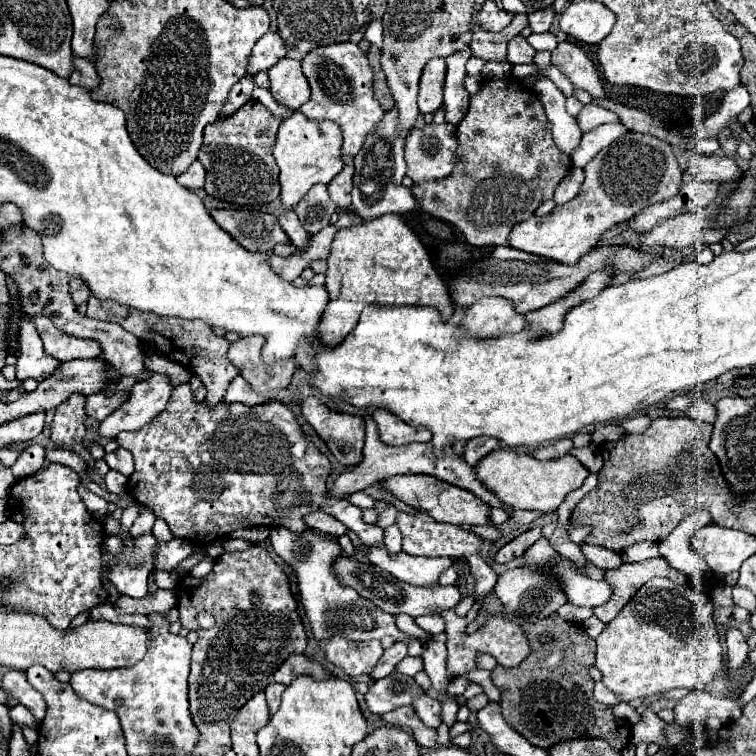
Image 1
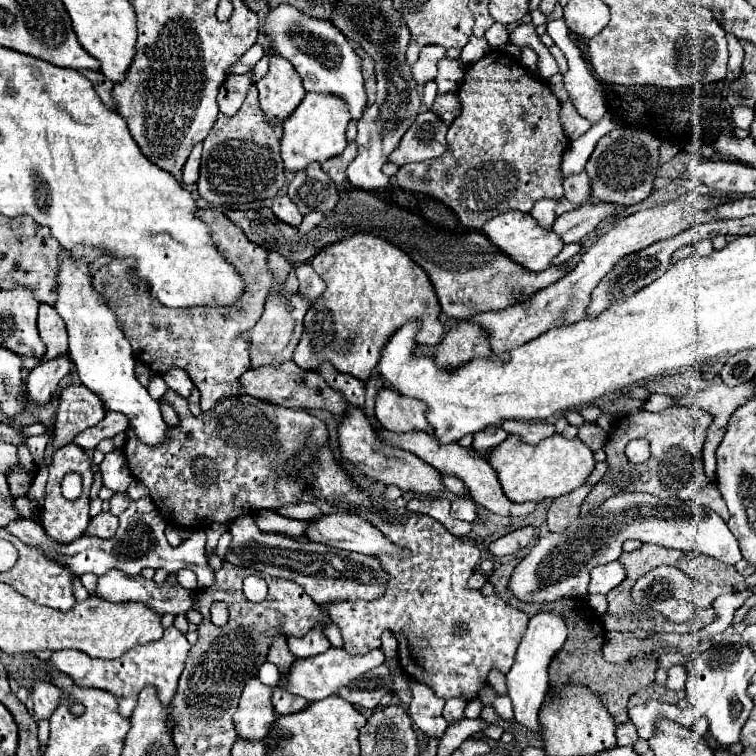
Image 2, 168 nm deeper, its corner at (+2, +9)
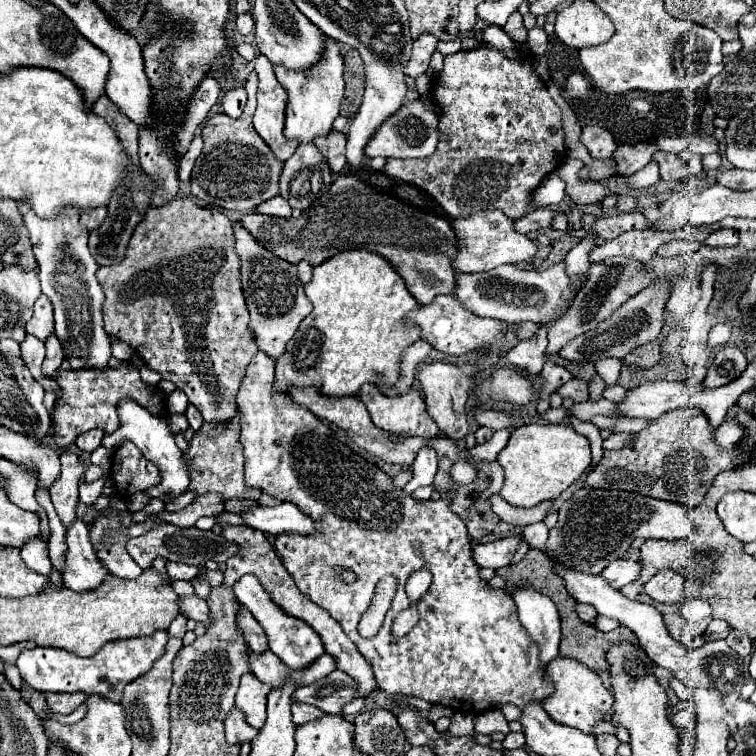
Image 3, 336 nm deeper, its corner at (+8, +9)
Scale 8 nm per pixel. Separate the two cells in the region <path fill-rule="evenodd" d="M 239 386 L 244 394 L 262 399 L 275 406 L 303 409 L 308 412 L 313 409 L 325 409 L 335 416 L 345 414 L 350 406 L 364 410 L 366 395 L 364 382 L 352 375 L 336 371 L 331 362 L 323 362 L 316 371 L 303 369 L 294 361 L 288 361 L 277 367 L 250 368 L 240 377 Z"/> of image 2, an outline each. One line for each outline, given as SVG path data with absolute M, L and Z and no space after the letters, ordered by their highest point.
M288 361L277 367L250 368L240 377L239 386L244 394L280 407L303 409L308 412L313 409L325 409L335 416L345 414L350 407L350 403L343 397L343 394L333 391L316 371L303 369L294 361Z
M323 362L316 369L316 373L338 393L343 394L343 397L350 403L350 406L359 407L364 410L366 387L365 383L352 375L344 374L335 370L331 362Z

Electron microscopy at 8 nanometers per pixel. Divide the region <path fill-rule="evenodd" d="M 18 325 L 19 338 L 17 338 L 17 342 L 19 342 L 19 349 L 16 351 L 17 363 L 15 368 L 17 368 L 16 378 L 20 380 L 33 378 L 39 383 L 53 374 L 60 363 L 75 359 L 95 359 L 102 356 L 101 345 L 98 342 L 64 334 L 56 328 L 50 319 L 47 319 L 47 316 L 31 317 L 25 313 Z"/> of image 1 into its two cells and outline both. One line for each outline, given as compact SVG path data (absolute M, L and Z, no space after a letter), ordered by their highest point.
M25 313L18 325L16 378L20 380L33 378L37 383L46 380L47 376L53 374L60 366L60 362L46 354L36 324L30 315Z
M47 316L32 317L39 332L46 354L58 362L70 362L75 359L95 359L102 356L101 345L95 340L77 338L64 334Z

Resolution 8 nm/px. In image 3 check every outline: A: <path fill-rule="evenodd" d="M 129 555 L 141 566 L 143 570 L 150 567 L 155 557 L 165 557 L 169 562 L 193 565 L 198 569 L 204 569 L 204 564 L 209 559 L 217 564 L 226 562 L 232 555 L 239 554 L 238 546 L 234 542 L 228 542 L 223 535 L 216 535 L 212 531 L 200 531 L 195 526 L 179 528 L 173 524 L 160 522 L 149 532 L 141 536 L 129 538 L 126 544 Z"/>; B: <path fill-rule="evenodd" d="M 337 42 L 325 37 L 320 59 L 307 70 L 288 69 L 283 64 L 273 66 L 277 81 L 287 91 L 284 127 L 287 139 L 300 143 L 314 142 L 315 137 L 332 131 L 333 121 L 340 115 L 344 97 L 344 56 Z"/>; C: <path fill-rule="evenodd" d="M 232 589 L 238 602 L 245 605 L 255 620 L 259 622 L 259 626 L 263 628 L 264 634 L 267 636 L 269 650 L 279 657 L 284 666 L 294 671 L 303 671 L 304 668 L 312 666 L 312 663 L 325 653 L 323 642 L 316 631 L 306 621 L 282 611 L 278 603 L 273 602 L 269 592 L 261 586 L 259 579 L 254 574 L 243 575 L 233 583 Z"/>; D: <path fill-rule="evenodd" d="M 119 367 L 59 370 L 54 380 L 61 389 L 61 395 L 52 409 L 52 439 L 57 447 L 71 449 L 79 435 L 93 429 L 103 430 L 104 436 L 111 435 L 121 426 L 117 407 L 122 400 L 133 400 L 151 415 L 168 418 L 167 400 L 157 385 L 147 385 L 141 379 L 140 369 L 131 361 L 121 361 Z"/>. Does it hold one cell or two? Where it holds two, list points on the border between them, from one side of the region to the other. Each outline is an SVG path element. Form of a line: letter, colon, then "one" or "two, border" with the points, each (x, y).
A: one
B: one
C: one
D: one

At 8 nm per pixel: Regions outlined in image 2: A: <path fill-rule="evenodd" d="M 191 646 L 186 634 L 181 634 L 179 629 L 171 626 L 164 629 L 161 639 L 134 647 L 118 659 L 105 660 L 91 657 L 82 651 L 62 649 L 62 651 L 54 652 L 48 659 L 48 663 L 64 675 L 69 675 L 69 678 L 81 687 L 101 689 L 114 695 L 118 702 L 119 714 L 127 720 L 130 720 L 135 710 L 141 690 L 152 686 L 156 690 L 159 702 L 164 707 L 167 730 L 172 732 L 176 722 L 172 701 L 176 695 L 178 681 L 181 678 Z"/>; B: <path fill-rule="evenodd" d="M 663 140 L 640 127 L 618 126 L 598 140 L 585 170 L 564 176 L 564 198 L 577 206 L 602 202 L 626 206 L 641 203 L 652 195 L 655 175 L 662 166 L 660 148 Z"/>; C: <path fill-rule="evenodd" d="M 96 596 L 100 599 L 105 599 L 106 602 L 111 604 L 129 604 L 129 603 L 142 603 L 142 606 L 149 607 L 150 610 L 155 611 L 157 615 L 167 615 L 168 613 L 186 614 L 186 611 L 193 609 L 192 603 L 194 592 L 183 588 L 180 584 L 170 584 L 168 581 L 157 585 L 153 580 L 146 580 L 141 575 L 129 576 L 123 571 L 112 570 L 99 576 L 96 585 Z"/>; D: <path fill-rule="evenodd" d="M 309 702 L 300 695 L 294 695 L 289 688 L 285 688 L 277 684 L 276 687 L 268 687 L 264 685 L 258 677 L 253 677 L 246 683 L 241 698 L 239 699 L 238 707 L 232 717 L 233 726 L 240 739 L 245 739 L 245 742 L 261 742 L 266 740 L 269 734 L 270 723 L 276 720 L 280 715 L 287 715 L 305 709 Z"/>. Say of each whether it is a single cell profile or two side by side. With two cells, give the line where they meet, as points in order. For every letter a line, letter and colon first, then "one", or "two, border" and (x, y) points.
A: one
B: two, border (585, 170), (590, 179), (590, 202)
C: one
D: two, border (272, 688), (271, 703), (276, 717)

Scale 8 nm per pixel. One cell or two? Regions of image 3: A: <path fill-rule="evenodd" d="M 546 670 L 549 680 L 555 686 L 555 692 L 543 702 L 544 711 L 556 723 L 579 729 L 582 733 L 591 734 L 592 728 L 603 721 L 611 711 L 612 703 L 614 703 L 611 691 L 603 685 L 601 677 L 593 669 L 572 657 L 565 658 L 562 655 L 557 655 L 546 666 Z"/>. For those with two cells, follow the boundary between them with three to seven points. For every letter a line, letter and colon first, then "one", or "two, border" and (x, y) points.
A: one

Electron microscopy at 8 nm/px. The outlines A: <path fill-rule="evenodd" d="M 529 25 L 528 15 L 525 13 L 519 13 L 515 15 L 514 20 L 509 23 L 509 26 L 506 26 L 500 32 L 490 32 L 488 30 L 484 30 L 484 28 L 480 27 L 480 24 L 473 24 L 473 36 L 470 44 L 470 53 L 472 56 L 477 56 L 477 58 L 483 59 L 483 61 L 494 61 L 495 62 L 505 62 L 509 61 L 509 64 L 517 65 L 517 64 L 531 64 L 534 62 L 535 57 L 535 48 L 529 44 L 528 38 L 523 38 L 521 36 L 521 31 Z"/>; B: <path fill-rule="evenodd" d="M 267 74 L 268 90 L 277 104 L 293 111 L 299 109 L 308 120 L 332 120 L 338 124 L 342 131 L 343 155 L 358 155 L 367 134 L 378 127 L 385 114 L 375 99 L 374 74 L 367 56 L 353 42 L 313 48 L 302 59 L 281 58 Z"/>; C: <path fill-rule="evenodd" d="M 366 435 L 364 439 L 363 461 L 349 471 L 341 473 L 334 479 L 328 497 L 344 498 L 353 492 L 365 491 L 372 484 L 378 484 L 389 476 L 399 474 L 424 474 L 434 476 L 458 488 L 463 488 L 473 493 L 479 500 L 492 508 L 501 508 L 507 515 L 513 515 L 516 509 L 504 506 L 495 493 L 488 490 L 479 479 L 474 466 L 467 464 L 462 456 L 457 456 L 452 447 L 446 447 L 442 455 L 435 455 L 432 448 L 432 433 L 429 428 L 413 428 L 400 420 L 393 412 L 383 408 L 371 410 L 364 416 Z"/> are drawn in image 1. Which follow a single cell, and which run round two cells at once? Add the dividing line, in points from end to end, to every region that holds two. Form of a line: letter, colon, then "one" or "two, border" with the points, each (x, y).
A: two, border (519, 35), (515, 35), (507, 43), (507, 59)
B: two, border (300, 59), (300, 68), (309, 87), (309, 96), (300, 108)
C: two, border (371, 412), (379, 438), (389, 445), (431, 441)

